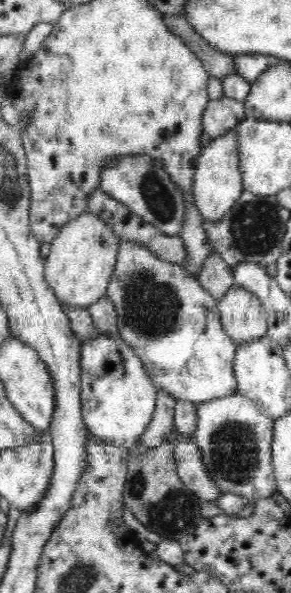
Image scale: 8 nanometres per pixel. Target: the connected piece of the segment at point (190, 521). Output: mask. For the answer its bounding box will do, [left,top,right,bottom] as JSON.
[123,429,204,538]

